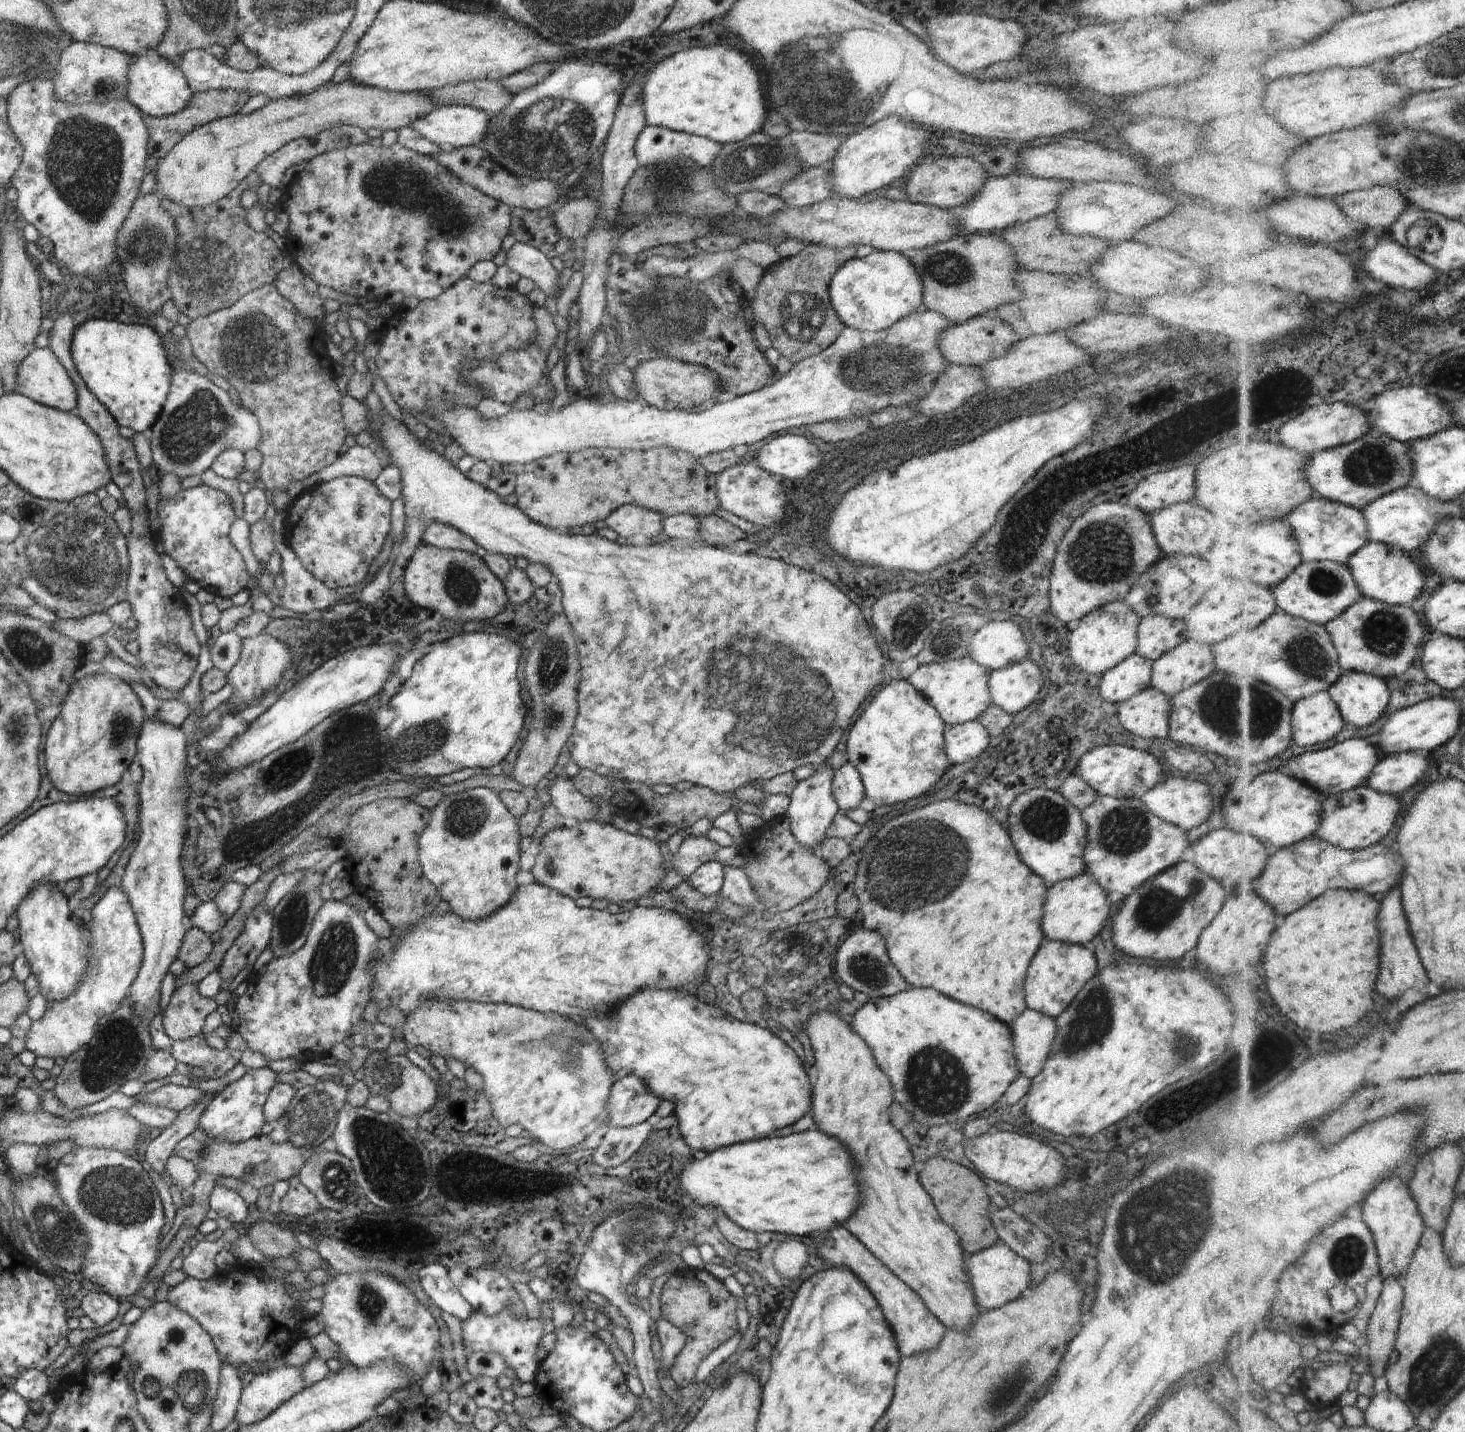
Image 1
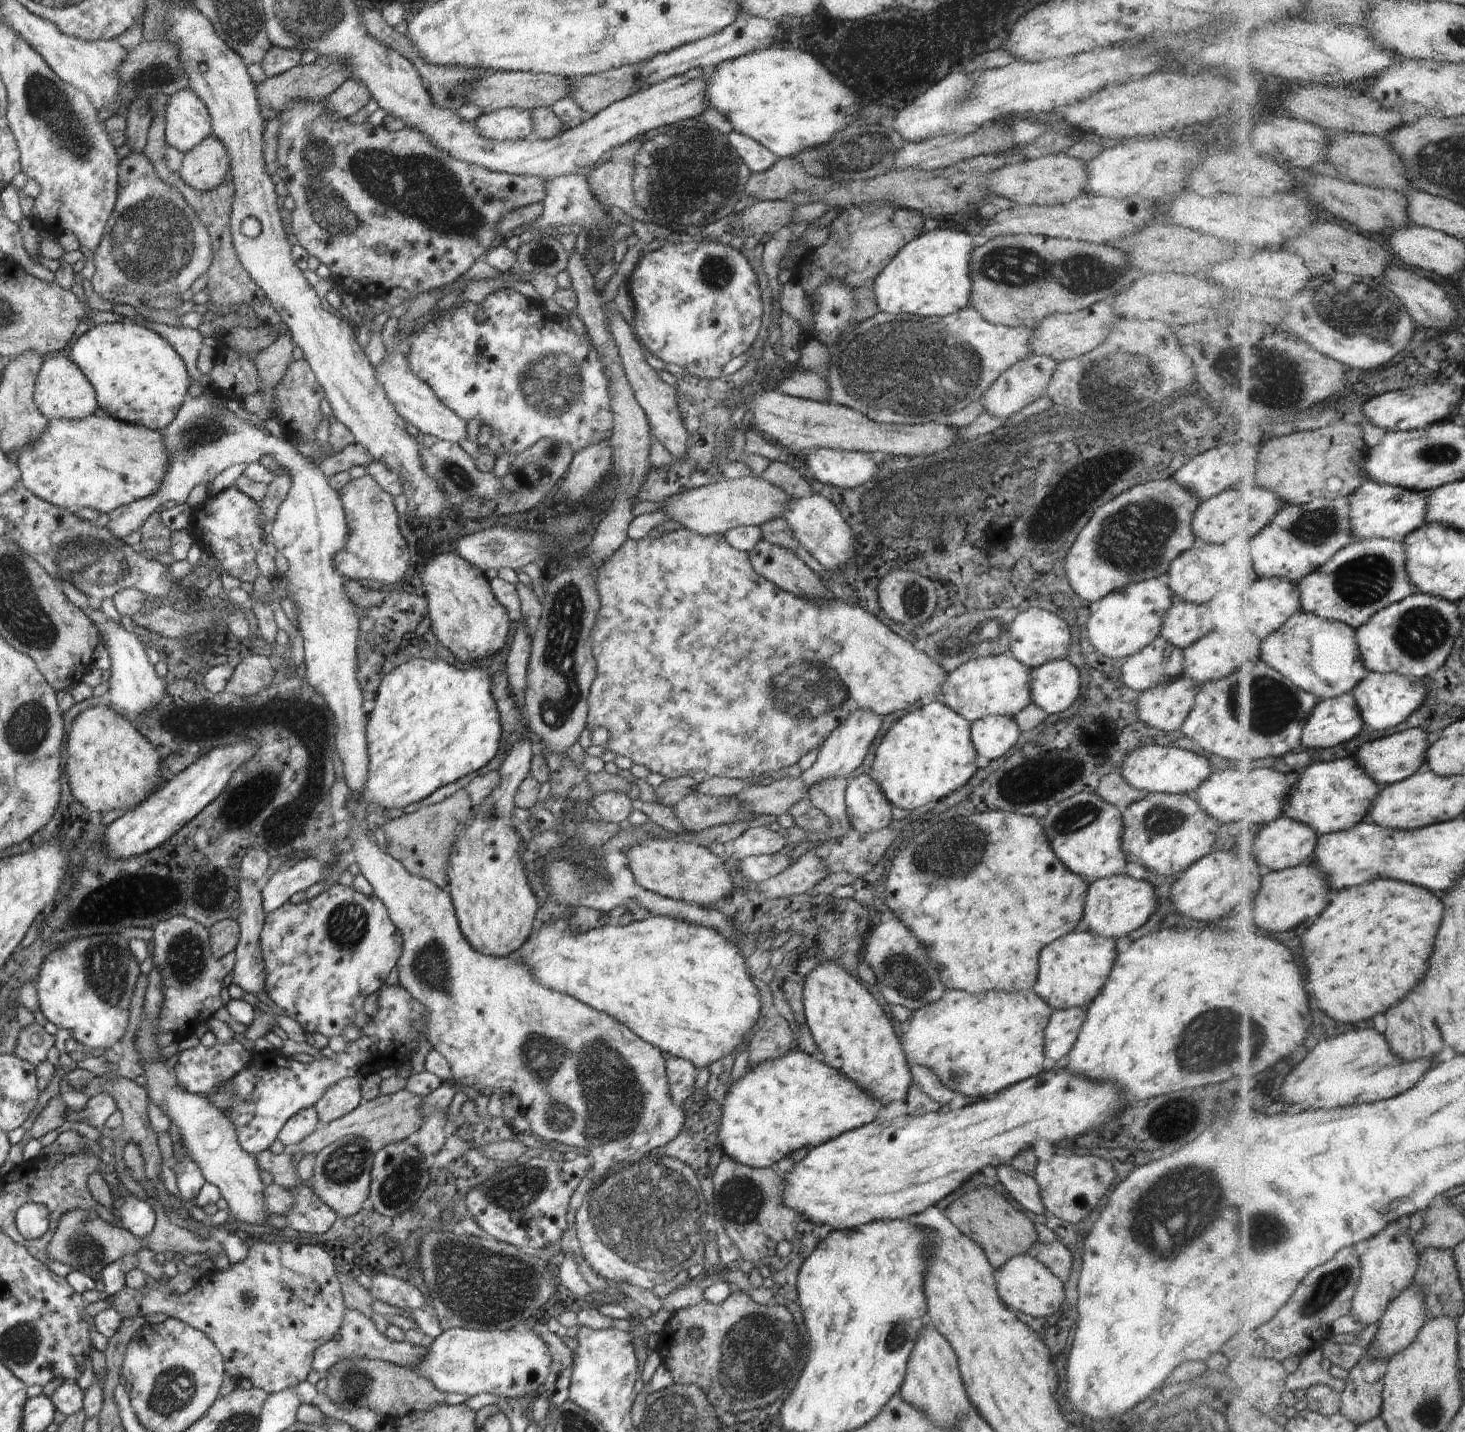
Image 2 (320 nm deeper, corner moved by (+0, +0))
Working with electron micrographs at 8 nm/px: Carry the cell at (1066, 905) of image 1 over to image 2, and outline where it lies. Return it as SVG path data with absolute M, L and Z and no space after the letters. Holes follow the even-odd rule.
M1114 875L1092 880L1087 888L1081 928L1111 939L1128 936L1146 924L1150 916L1158 910L1158 896L1155 887L1146 879L1133 879L1129 875Z

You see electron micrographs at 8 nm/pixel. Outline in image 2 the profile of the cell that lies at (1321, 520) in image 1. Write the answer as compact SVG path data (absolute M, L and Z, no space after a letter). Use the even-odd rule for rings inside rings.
M1369 480L1349 497L1353 508L1353 527L1360 539L1389 538L1405 542L1408 535L1420 530L1429 520L1430 492Z

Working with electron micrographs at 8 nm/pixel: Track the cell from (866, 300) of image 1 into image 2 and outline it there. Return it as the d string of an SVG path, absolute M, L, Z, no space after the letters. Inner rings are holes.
M942 225L934 231L922 233L901 248L893 259L881 270L874 280L874 296L880 311L900 314L906 313L922 318L945 317L971 306L972 279L970 276L971 254L976 248L972 238L961 227L945 228Z

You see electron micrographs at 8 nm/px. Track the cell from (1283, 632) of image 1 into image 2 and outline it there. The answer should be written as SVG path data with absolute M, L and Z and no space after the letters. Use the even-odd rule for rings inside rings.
M1302 610L1290 619L1290 624L1286 623L1264 639L1262 658L1320 700L1341 697L1354 692L1372 673L1363 659L1357 632L1345 622L1328 620Z

